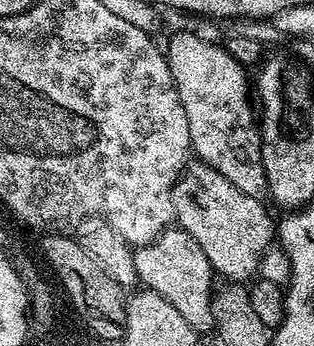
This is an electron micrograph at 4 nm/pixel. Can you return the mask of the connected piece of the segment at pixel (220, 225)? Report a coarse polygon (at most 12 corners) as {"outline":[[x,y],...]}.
{"outline":[[186,165],[177,227],[226,282],[250,282],[276,240],[263,201]]}

